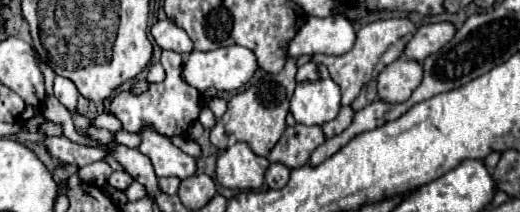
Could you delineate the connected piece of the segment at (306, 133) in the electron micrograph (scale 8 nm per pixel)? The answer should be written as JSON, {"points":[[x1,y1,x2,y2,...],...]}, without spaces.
{"points":[[295,124,287,126,279,142,269,152,269,162,281,162,287,168,299,168,309,162,311,152,325,142,325,134,321,126,305,126]]}

